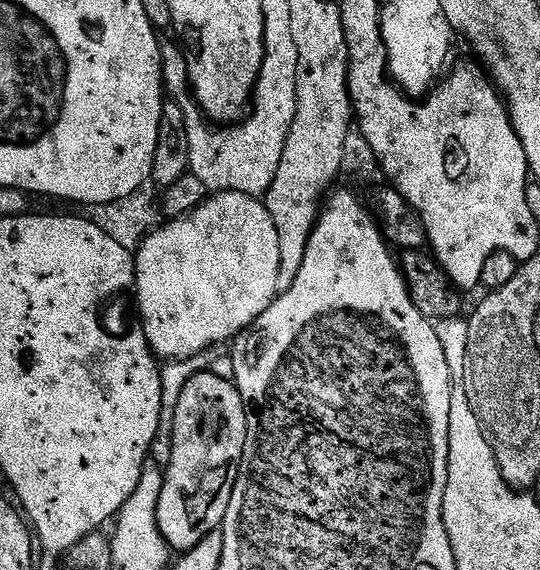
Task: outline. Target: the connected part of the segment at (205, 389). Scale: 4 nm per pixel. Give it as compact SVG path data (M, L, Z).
M195 374L186 377L179 404L175 404L171 460L164 467L163 496L159 496L157 509L159 526L173 552L195 548L195 544L199 544L203 536L207 536L212 530L221 529L227 516L227 508L231 504L235 480L239 476L243 448L247 444L247 412L236 385L228 377L220 378L217 374Z

